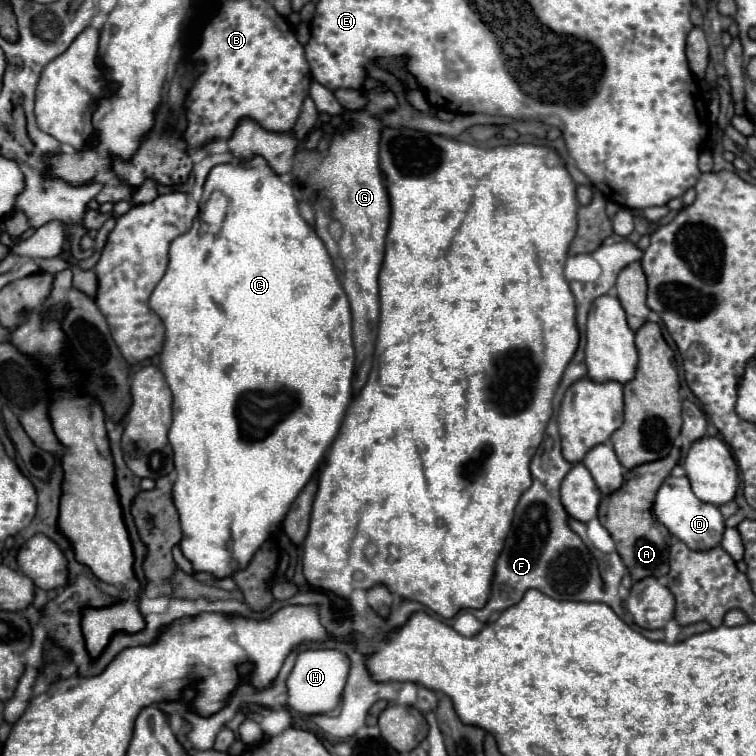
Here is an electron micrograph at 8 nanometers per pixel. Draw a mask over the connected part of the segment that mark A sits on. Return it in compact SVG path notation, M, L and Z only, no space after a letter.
M673 450L665 460L655 460L653 464L641 464L641 466L629 470L627 474L631 474L631 476L625 478L623 486L617 492L605 496L599 504L599 522L607 528L611 538L617 542L615 548L617 548L621 560L625 562L625 566L629 568L631 578L635 582L643 580L647 576L661 578L661 576L667 576L667 572L669 572L669 546L673 542L673 536L655 518L653 500L655 500L659 486L671 474L671 470L677 462L679 462L679 454L677 454L677 450Z

